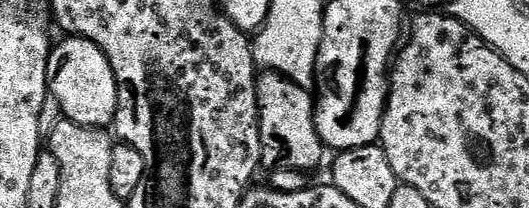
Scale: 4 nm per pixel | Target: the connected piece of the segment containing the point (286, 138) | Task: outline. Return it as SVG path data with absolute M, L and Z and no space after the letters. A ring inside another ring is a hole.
M277 71L257 76L257 104L261 130L261 167L283 171L293 169L313 173L327 154L313 120L314 96Z

